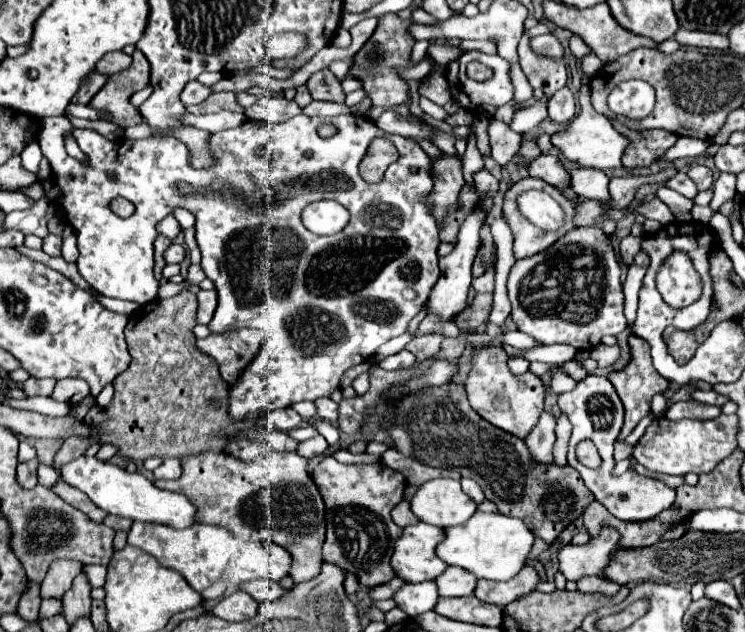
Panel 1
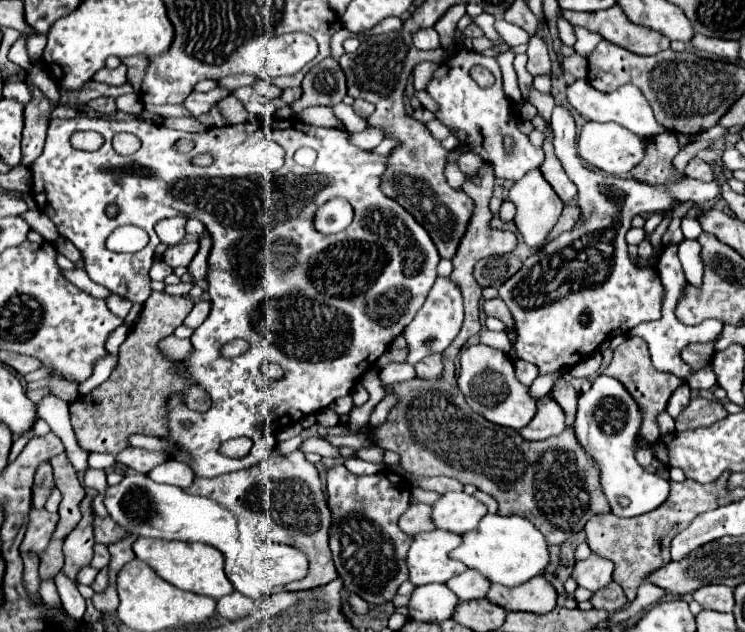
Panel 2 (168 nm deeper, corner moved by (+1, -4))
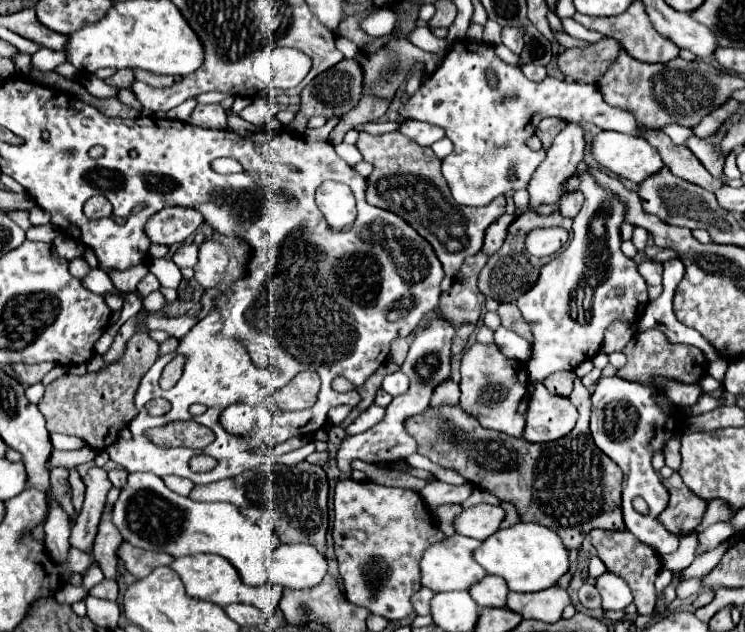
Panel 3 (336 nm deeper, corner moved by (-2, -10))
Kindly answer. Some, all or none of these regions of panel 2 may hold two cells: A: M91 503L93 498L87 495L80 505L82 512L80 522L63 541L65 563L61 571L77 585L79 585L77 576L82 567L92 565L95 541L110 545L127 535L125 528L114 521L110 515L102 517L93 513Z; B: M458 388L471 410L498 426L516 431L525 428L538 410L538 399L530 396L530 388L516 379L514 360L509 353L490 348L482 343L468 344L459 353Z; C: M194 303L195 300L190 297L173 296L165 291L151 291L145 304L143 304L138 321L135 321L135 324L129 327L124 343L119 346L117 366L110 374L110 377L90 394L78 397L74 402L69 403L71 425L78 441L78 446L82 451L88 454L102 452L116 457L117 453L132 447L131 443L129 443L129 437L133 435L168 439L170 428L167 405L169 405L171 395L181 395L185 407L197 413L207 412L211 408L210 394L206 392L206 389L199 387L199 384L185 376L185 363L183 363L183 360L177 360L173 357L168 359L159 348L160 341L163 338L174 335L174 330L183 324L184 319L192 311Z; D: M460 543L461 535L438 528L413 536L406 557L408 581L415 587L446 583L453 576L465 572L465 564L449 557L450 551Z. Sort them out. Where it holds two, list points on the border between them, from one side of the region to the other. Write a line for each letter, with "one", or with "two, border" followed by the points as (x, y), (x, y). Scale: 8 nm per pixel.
A: two, border (93, 513), (92, 531), (95, 540)
B: one
C: one
D: one

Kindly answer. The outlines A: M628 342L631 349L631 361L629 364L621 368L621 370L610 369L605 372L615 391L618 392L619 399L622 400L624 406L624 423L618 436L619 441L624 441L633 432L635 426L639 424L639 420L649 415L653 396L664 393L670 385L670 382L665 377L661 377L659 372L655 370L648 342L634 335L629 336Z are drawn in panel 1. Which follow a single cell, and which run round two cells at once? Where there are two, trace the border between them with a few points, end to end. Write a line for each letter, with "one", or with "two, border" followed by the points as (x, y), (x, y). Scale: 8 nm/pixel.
A: one

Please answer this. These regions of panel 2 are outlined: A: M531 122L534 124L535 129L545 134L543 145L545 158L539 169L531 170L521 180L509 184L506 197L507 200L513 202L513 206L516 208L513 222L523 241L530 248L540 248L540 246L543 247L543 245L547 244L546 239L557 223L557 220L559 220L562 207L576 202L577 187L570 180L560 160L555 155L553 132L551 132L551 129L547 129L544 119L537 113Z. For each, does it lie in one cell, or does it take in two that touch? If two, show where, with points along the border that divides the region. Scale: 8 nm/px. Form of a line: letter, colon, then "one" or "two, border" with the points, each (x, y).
A: two, border (539, 168), (539, 172), (545, 181), (565, 204)

